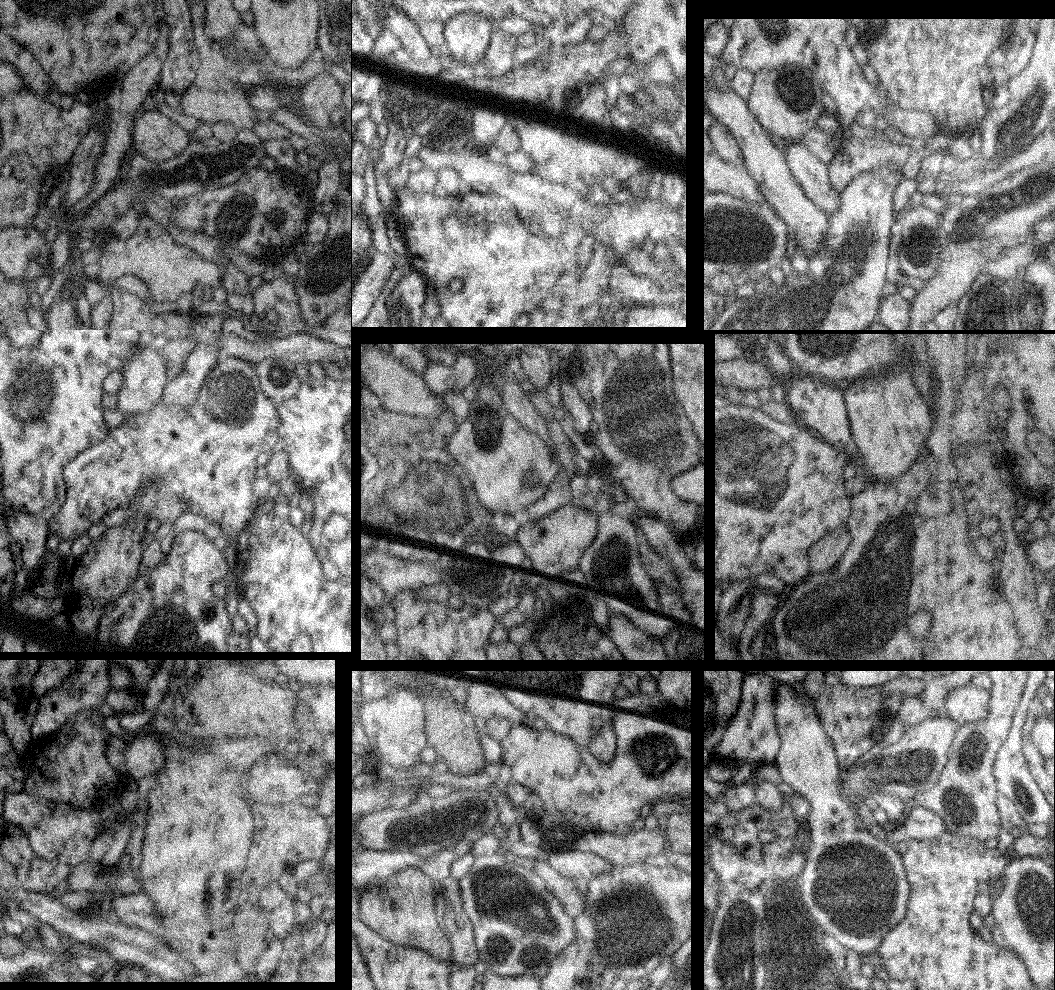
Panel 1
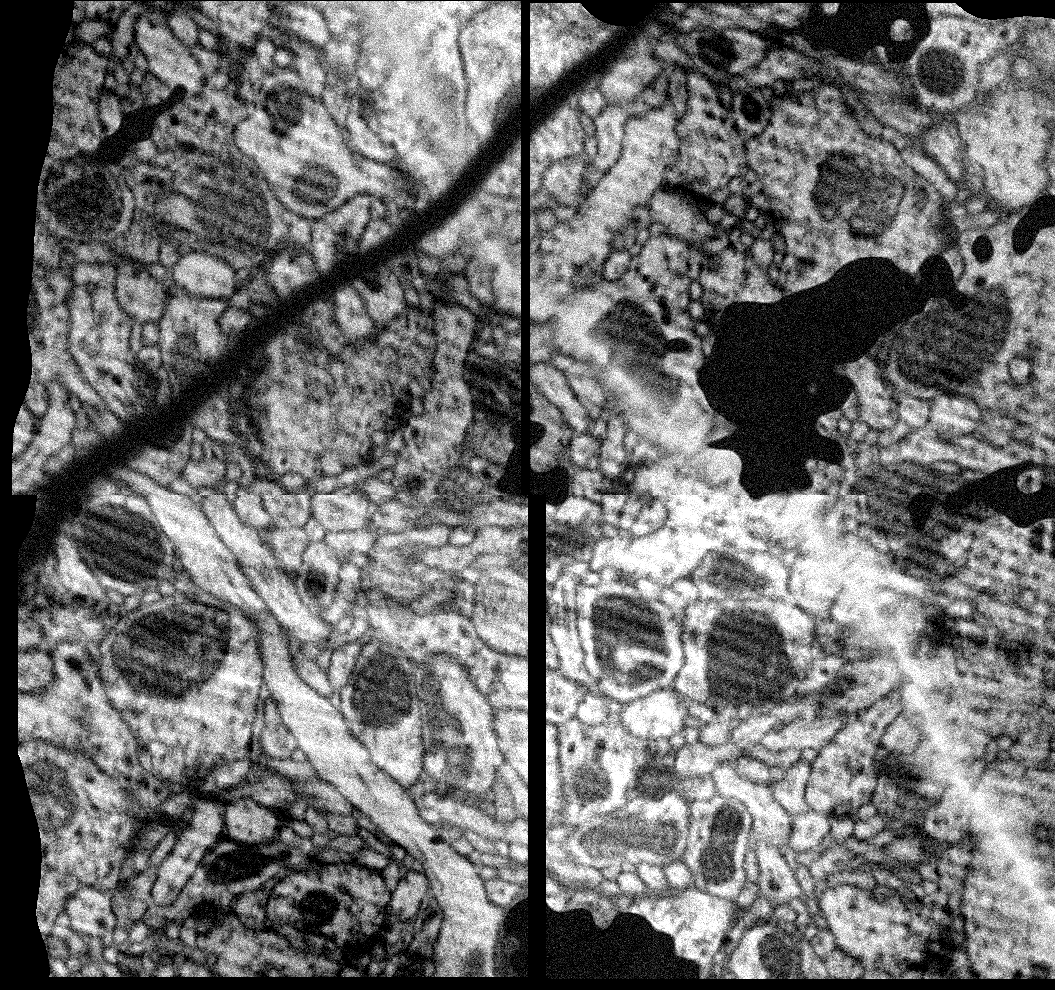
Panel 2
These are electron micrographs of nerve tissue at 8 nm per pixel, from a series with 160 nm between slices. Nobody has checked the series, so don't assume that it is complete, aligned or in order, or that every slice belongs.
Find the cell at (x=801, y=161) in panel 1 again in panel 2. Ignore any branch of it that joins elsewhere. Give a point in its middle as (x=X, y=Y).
(x=271, y=583)

